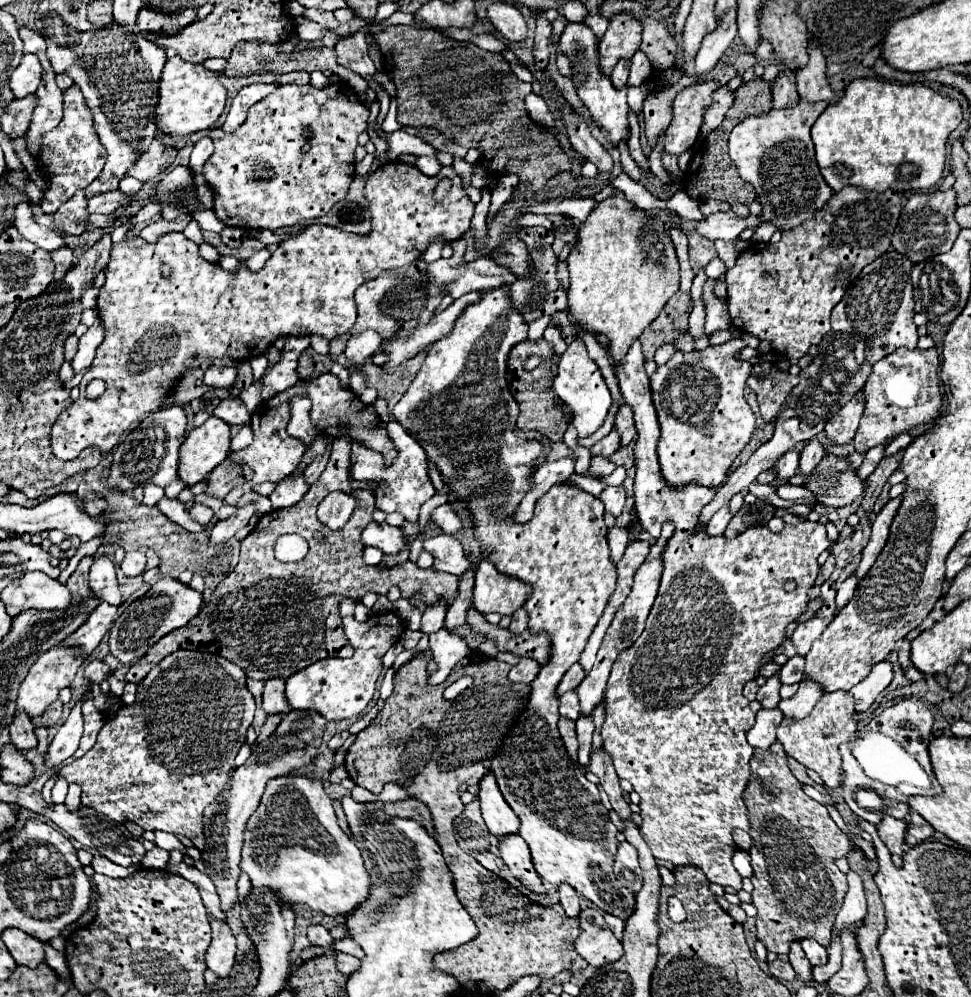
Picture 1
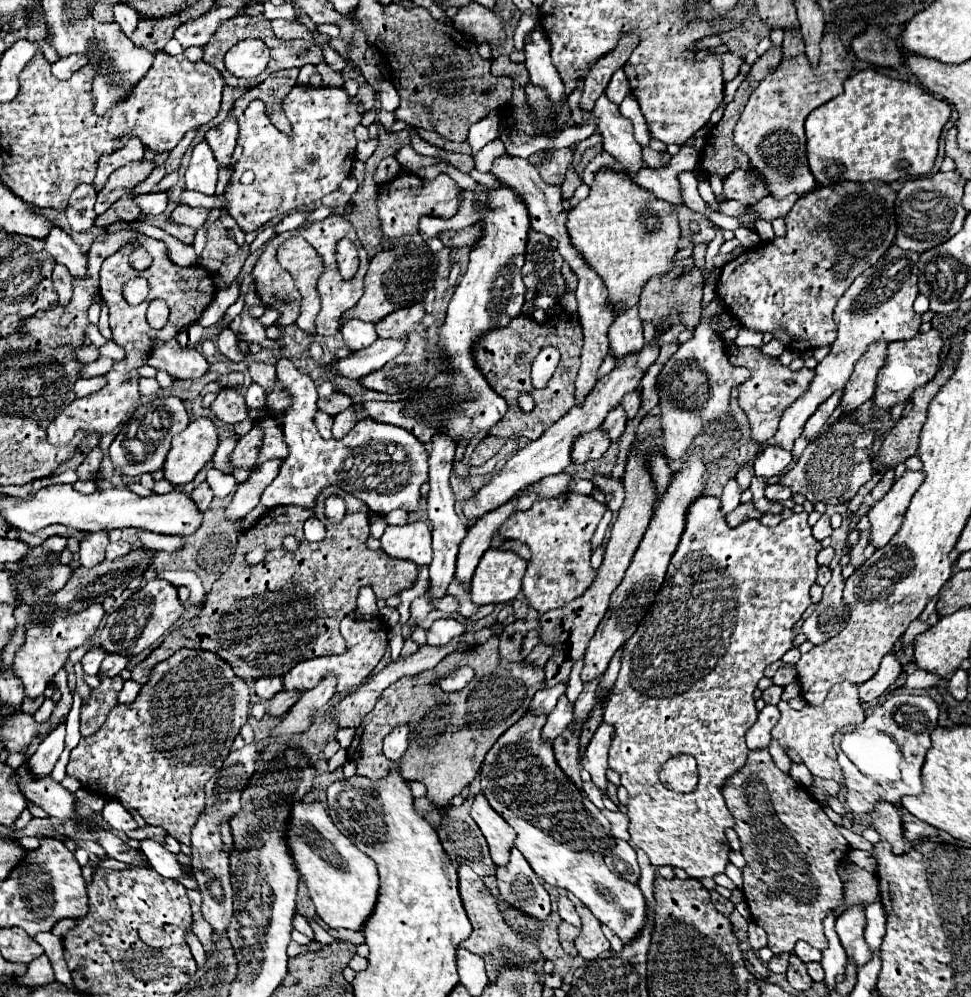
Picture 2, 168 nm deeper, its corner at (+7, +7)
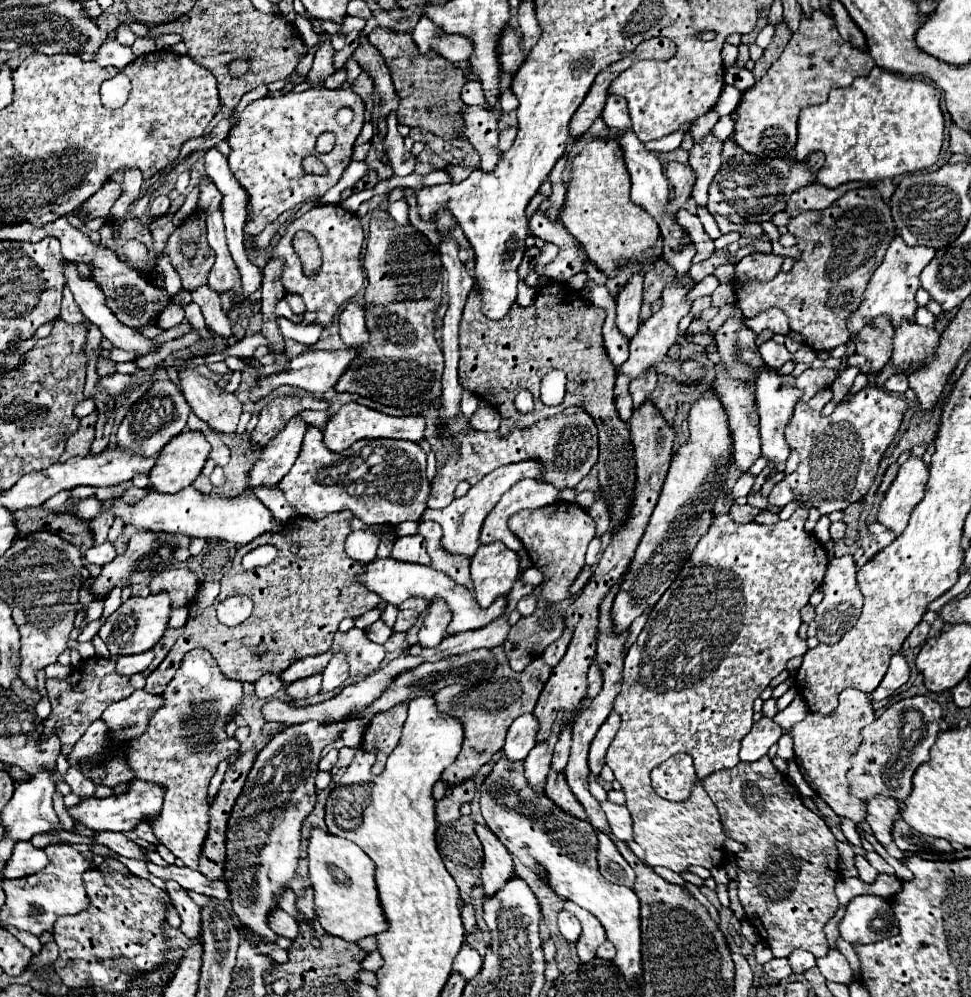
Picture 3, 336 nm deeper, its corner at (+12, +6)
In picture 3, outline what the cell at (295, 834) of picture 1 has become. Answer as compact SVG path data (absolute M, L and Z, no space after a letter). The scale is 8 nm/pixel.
M312 827L308 839L308 863L316 901L316 917L326 933L346 941L358 941L386 929L374 883L374 863L358 845L322 831L320 827Z

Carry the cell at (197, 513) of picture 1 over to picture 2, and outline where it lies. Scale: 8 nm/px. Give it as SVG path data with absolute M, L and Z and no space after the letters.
M203 482L203 484L199 484L199 486L193 488L191 498L195 500L195 504L199 506L201 512L207 512L207 508L209 508L209 504L211 504L211 500L213 500L213 492L211 492L209 484Z

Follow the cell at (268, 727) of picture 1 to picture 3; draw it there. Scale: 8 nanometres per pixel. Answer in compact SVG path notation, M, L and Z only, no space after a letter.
M314 675L314 677L302 679L302 681L290 683L286 687L286 695L290 699L306 699L310 695L316 695L318 691L320 691L320 675Z

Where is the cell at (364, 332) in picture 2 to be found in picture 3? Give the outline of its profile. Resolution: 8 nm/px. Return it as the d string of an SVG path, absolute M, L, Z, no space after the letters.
M348 303L340 313L340 339L348 347L368 345L368 329L364 319L364 307L358 303Z

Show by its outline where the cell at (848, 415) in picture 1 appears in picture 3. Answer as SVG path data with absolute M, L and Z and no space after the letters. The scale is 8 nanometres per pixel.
M876 319L876 323L870 323L860 333L860 341L856 341L856 353L870 361L870 373L878 375L888 363L892 355L892 337L894 329L888 319Z

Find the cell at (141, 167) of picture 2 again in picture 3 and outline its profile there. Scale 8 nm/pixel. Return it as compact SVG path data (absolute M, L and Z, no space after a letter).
M106 181L102 185L100 191L96 191L84 205L82 205L82 211L88 213L90 219L94 217L102 217L106 219L112 205L116 203L116 199L120 197L120 191L122 191L122 185L120 183L114 183L114 181Z

